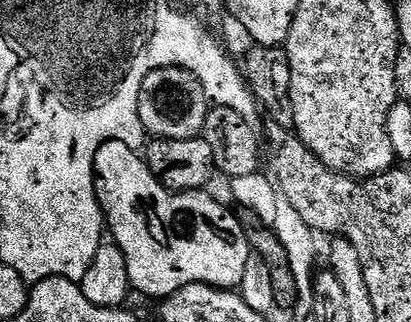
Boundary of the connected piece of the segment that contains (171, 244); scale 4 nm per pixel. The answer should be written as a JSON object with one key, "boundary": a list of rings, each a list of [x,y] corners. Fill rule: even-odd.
{"boundary":[[[107,142],[95,154],[95,162],[93,163],[93,188],[97,191],[97,202],[101,207],[102,215],[105,216],[108,235],[111,237],[112,243],[116,244],[117,249],[125,256],[125,266],[127,268],[127,274],[129,275],[129,286],[134,293],[142,292],[145,296],[164,298],[192,284],[205,284],[208,288],[220,290],[233,290],[240,285],[244,267],[247,266],[247,262],[251,257],[249,244],[245,241],[245,232],[241,229],[240,222],[215,197],[208,196],[210,194],[208,191],[168,192],[153,177],[151,170],[145,165],[144,159],[138,153],[131,151],[127,146],[123,146],[123,142]]]}

